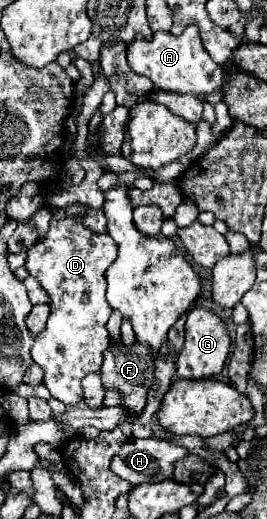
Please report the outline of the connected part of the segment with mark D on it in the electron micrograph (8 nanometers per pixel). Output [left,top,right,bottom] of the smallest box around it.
[25,216,117,406]

